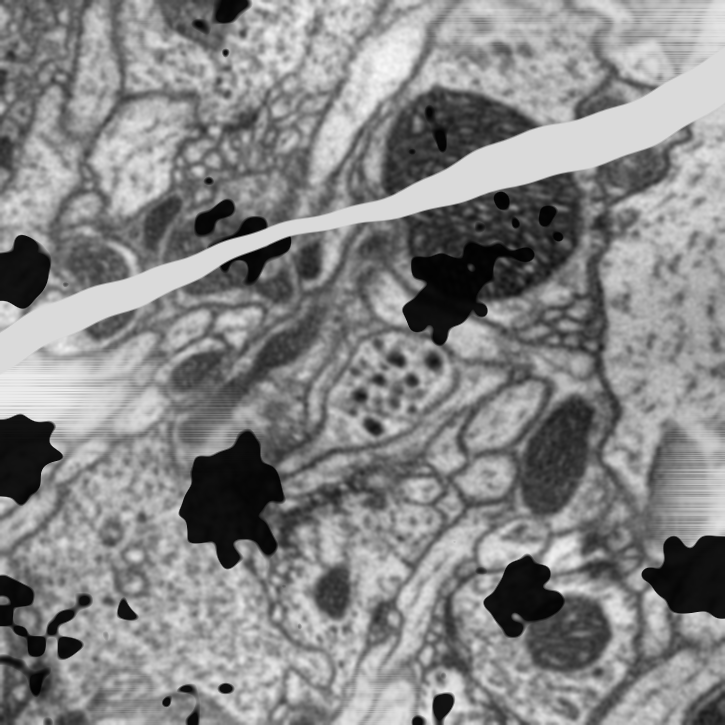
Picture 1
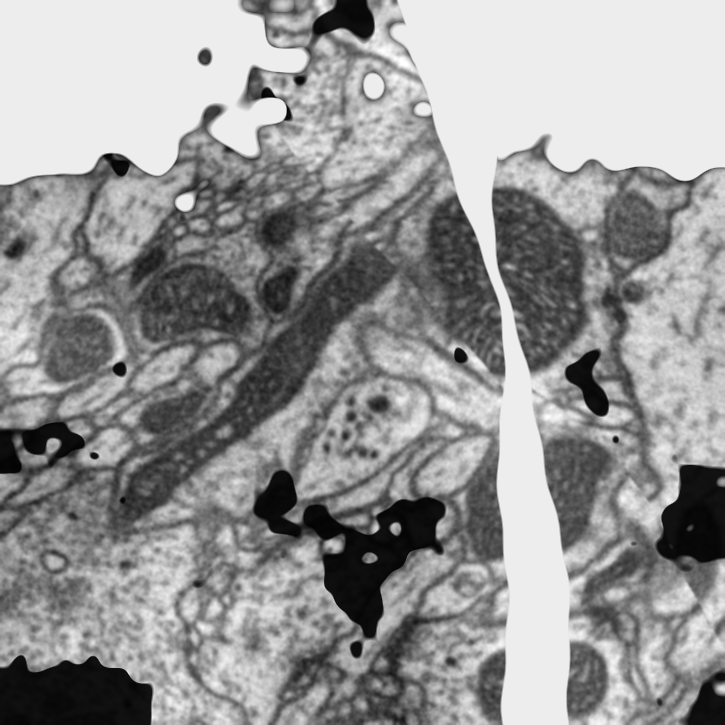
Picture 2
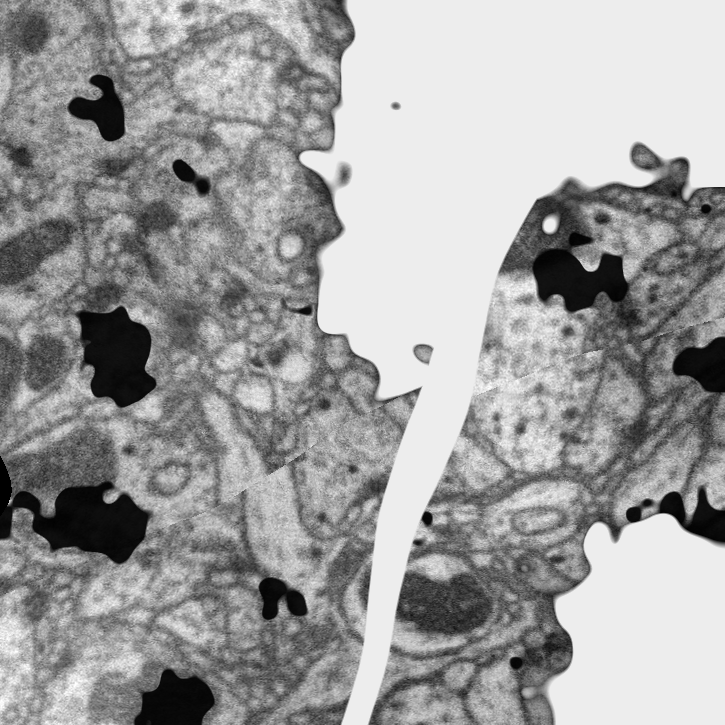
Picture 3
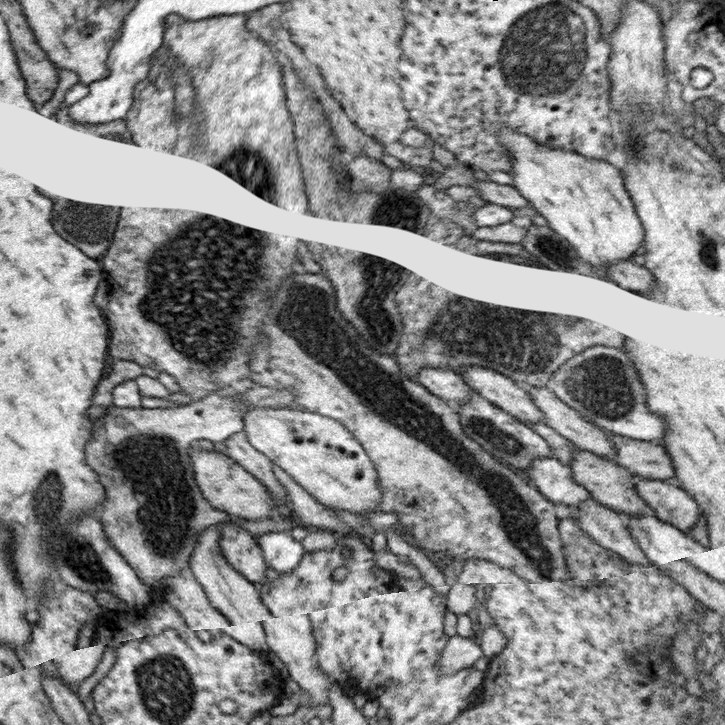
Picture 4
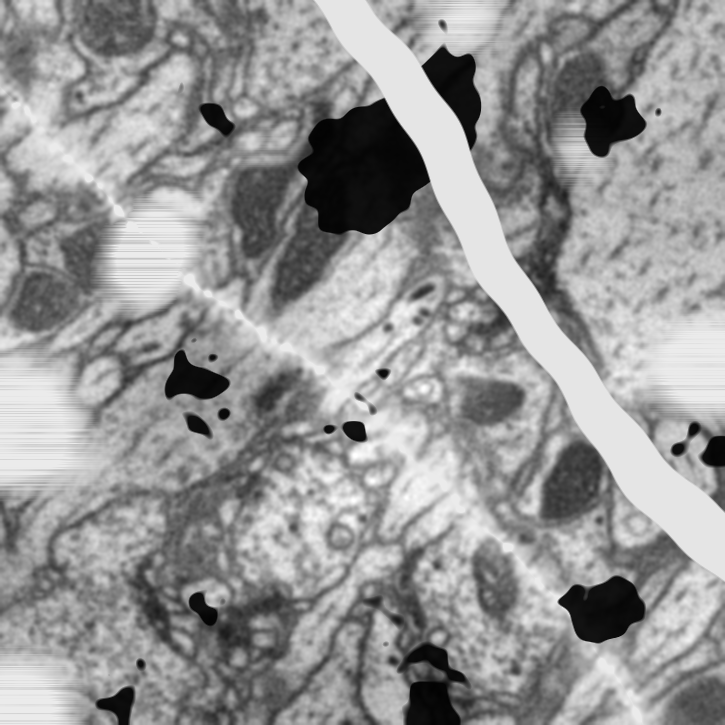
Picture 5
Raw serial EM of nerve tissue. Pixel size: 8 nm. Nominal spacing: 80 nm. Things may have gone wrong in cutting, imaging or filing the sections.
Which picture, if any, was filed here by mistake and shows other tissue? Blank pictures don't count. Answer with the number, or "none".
3

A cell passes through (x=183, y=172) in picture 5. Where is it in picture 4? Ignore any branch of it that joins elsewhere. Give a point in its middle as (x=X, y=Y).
(x=500, y=194)

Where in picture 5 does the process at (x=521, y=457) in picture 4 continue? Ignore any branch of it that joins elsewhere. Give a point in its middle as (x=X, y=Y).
(x=151, y=339)

